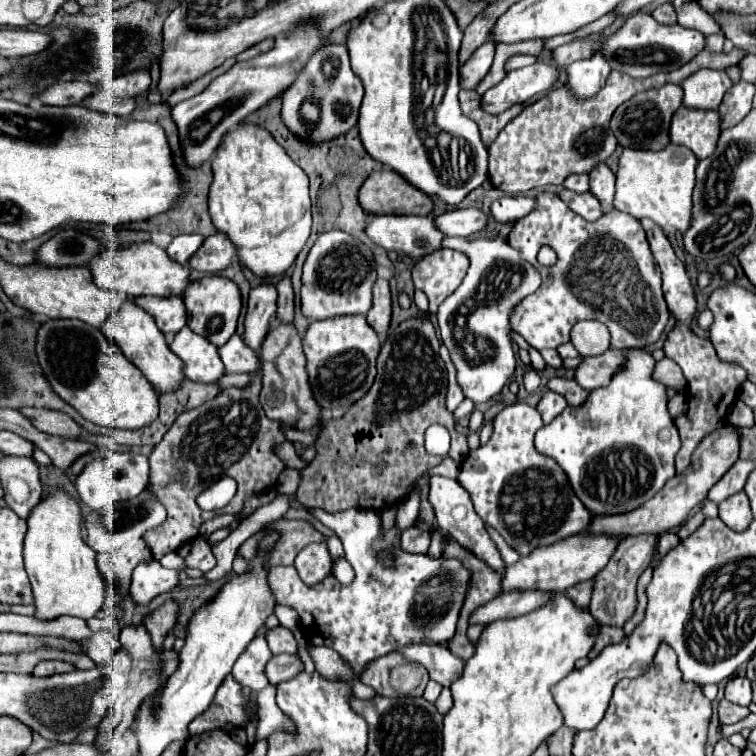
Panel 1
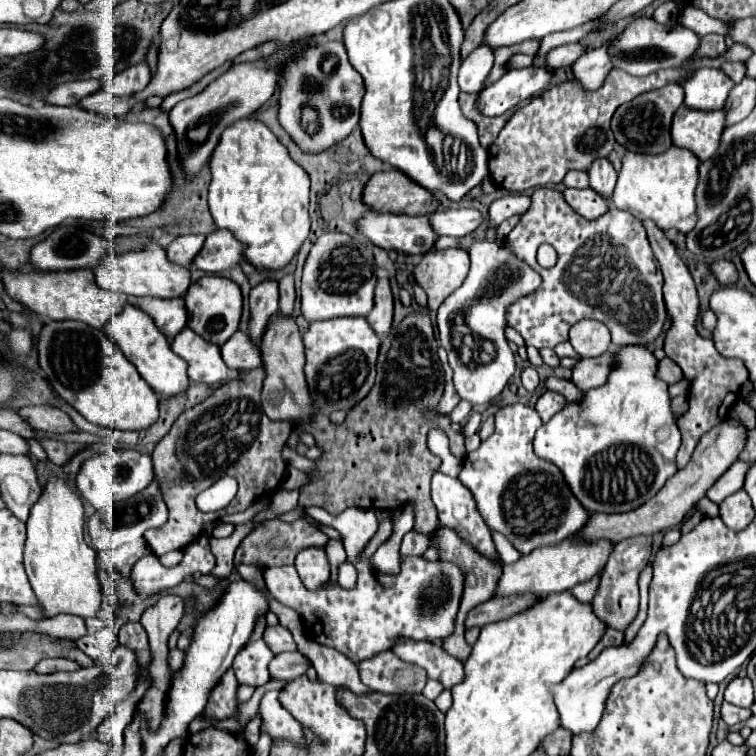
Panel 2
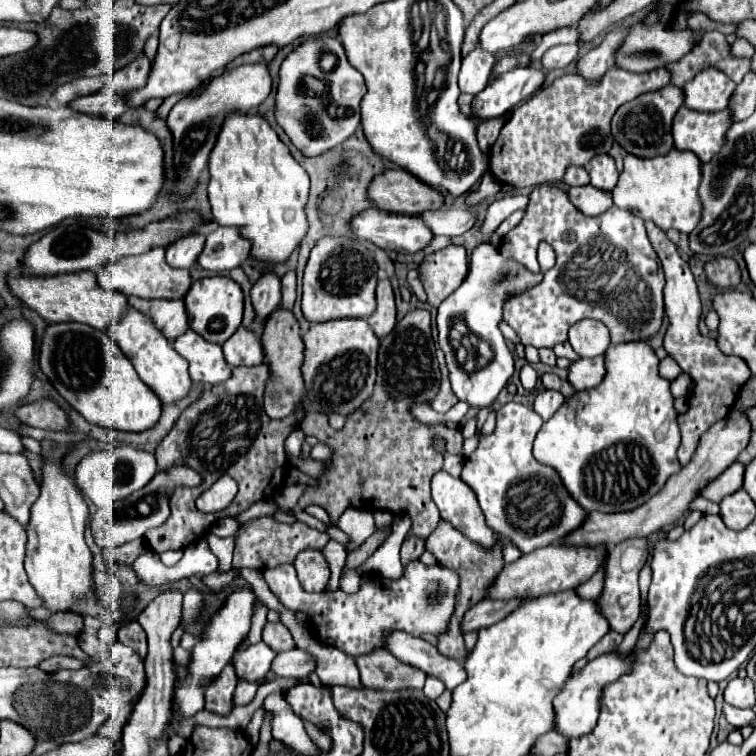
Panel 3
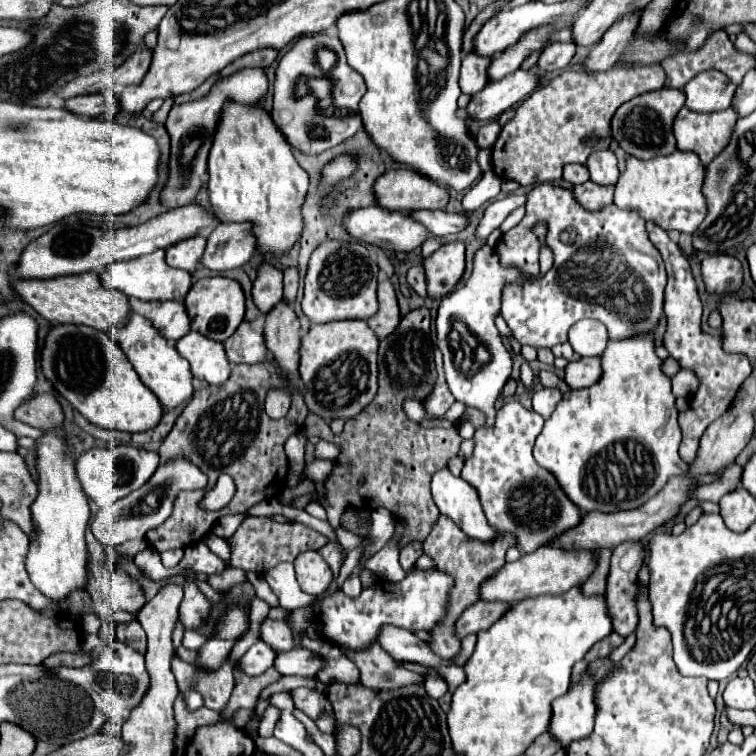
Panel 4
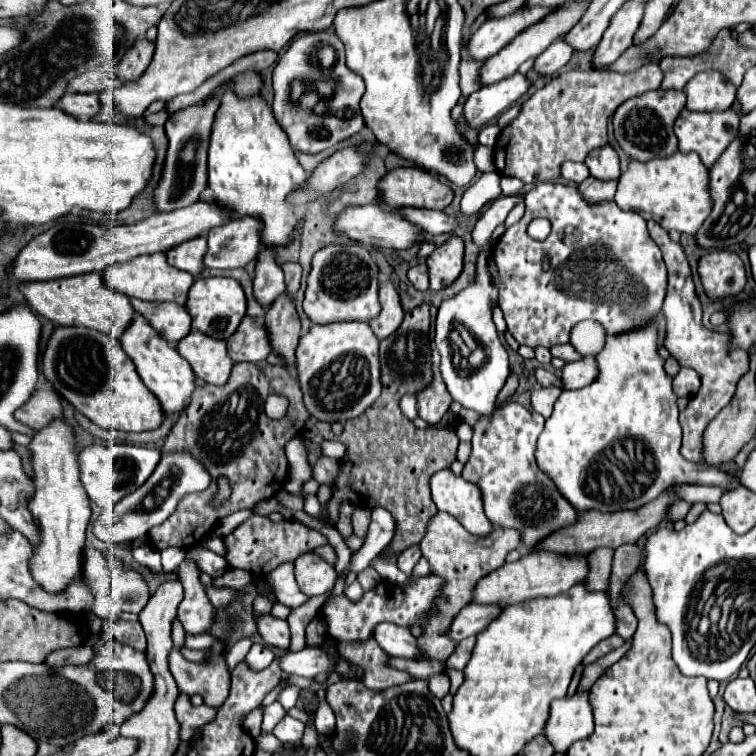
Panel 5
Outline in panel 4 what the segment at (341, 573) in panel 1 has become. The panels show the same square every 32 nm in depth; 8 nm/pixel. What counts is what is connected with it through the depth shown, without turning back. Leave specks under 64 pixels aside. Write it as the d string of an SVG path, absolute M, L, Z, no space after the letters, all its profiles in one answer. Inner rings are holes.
M358 576L346 578L344 584L342 584L342 592L348 594L348 596L358 596L360 594L360 588L362 588L362 584L360 584L360 578Z

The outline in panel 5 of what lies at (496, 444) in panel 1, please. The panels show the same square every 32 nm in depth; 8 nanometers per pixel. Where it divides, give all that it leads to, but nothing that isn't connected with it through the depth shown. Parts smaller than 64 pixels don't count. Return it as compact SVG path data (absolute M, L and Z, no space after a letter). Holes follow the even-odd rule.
M518 402L496 408L492 418L484 416L474 426L472 456L462 470L462 478L480 488L488 520L494 526L518 530L526 550L534 550L546 536L574 524L578 518L578 510L560 496L550 476L544 474L534 460L534 448L542 428L544 418Z

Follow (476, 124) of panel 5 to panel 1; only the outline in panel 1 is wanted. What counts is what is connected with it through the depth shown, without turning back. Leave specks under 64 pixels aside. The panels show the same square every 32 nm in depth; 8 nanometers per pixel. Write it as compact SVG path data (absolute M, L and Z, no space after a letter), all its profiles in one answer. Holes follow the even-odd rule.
M542 62L512 70L504 76L504 80L498 86L490 88L482 96L484 110L492 114L500 114L508 110L512 104L530 102L536 96L542 96L544 92L552 90L560 72L562 68Z

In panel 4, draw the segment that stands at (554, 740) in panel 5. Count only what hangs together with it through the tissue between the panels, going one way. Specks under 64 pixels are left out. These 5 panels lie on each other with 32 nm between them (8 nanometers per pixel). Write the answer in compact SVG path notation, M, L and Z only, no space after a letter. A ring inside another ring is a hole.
M596 658L588 664L588 668L584 670L584 674L580 676L580 680L570 682L568 692L558 696L552 702L552 724L550 724L550 732L552 736L556 736L560 740L560 744L564 748L568 748L568 744L572 740L580 740L584 736L588 736L594 730L594 718L596 718L596 686L600 682L604 682L608 676L612 676L612 672L618 668L618 662L612 662L610 658Z

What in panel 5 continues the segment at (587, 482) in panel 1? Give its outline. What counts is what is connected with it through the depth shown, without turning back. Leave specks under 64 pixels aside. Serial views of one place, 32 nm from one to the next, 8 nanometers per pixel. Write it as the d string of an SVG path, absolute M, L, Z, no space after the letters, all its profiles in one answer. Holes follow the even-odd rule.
M650 324L648 328L640 328L640 332L628 332L624 336L608 336L606 338L606 346L600 354L596 354L598 360L598 368L600 368L600 376L596 378L594 384L590 384L588 388L582 390L564 390L560 400L554 406L552 416L546 420L546 426L542 430L542 434L538 436L538 444L536 444L536 462L538 466L548 472L548 476L552 476L554 484L560 488L560 492L566 496L566 500L570 504L576 504L576 510L586 512L586 510L600 510L600 512L618 512L618 510L634 510L640 508L644 504L648 504L650 500L654 500L664 488L668 488L674 482L686 482L686 484L716 484L716 486L724 486L728 490L734 490L738 486L738 478L728 476L726 472L720 472L712 466L698 466L692 464L688 460L684 460L680 456L680 440L682 440L682 428L678 424L678 406L676 406L676 394L672 392L672 378L666 376L664 372L664 360L658 356L656 352L656 324Z

